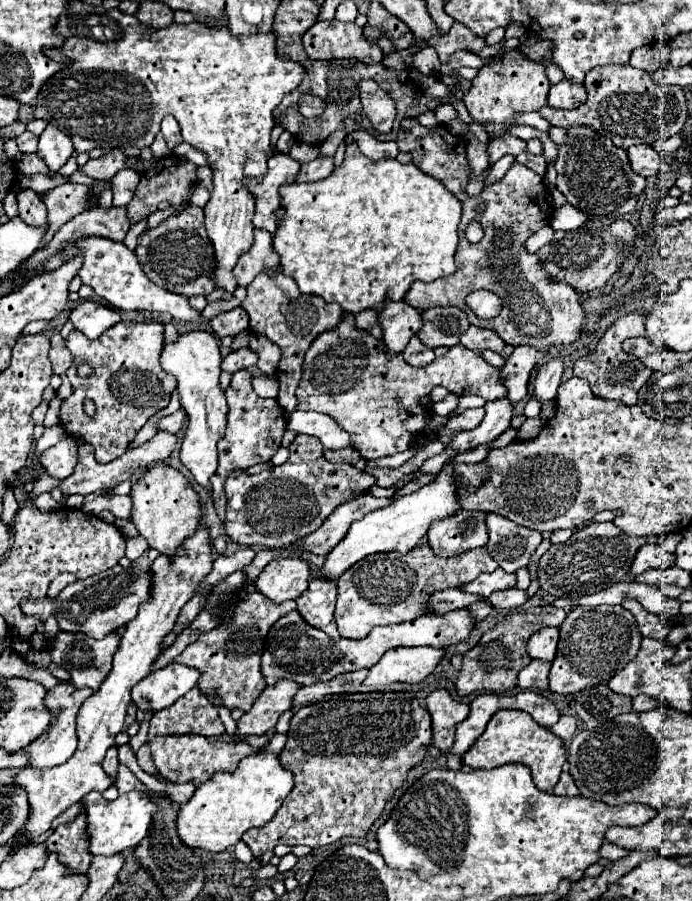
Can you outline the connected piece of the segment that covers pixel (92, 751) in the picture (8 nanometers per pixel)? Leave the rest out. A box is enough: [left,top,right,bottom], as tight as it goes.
[14,525,212,843]

